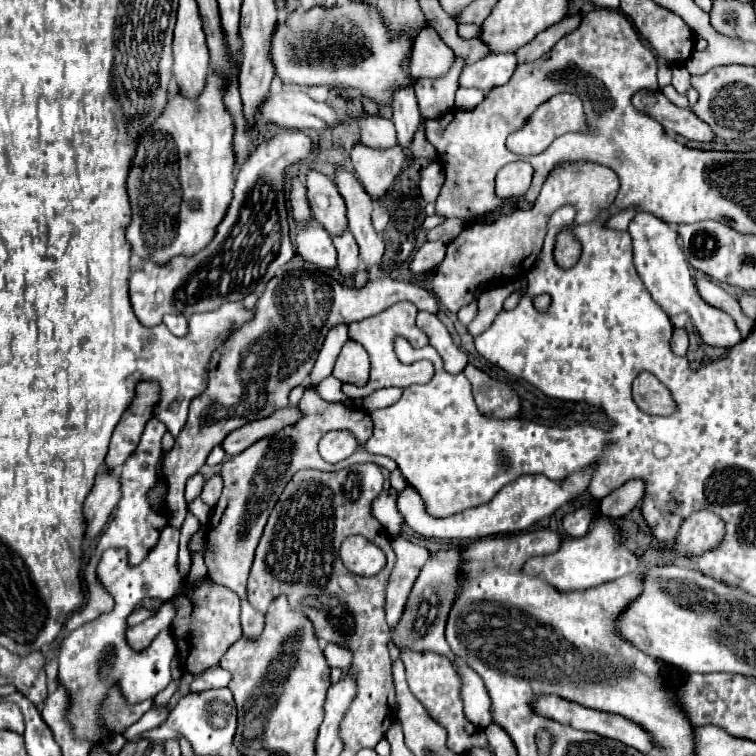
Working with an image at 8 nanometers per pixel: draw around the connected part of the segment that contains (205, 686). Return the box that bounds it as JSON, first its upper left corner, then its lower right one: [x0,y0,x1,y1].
[190,666,232,692]

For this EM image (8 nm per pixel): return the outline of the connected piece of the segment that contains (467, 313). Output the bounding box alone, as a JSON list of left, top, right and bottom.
[458,300,478,326]

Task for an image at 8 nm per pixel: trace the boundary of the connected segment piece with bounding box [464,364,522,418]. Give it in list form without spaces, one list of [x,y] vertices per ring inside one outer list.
[[[472,364],[464,368],[464,374],[472,384],[474,400],[482,412],[494,418],[514,418],[520,414],[520,398],[508,384],[490,378]]]

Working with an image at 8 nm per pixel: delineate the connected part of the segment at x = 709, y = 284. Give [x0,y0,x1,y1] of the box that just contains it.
[696,279,755,338]

